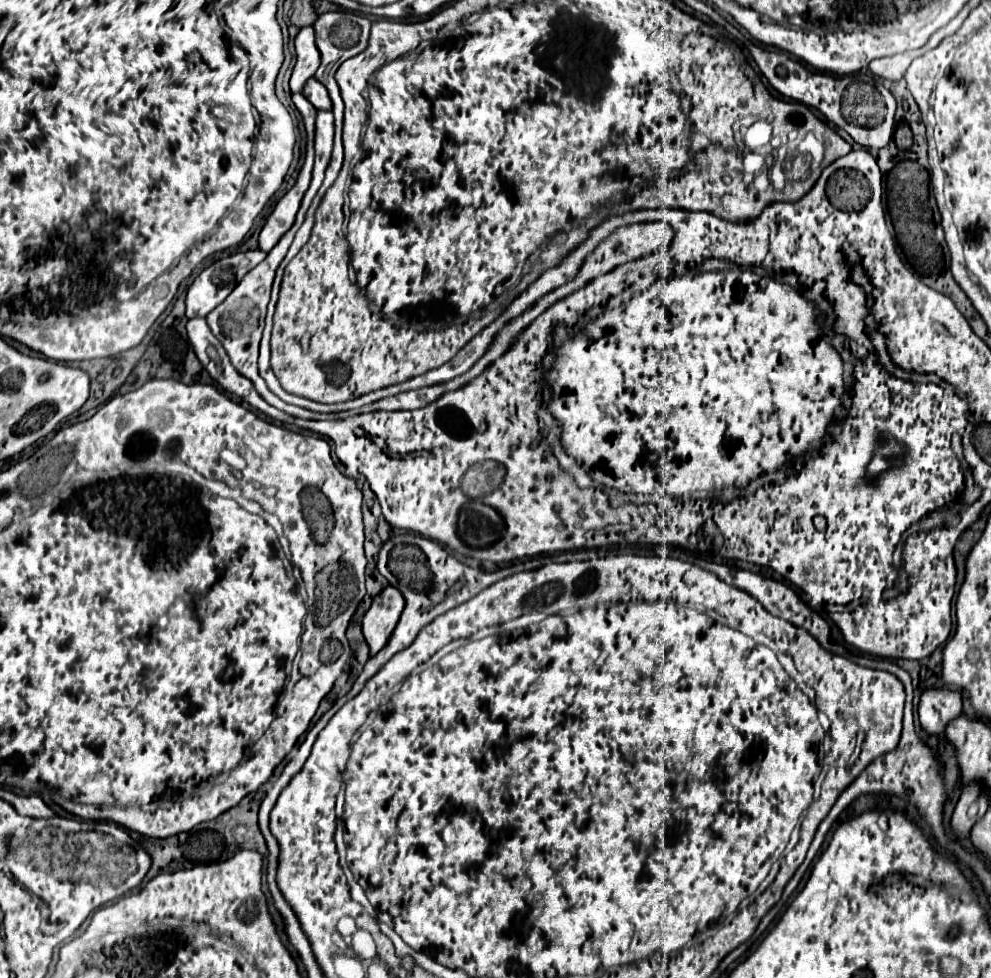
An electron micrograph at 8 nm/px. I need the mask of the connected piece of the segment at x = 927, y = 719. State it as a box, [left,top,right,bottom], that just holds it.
[913,688,962,737]

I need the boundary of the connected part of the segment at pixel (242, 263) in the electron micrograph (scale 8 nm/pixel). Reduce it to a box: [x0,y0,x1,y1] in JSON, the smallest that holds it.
[186,250,266,318]

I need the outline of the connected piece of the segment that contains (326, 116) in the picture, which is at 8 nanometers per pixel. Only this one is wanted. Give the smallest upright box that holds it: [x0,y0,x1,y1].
[302,112,334,204]

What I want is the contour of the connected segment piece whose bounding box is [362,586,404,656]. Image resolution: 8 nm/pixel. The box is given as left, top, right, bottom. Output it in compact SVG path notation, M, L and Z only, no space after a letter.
M394 586L384 588L374 598L370 610L366 612L366 616L362 620L364 638L370 646L370 656L378 654L380 648L388 642L402 610L404 610L404 598Z

